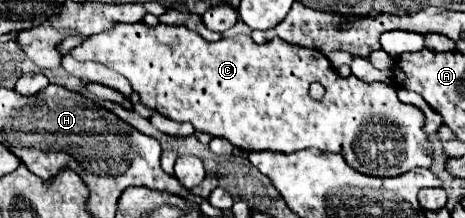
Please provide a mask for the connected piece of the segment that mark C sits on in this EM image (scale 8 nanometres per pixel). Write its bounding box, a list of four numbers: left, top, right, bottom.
[69,21,431,177]

